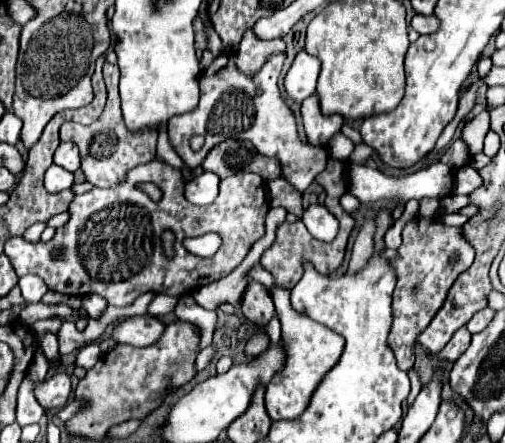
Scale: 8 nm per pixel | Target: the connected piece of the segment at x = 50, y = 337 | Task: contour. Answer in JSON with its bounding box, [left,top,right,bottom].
[40,332,60,368]

